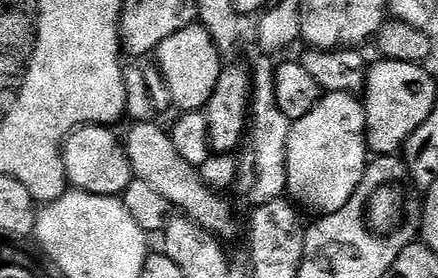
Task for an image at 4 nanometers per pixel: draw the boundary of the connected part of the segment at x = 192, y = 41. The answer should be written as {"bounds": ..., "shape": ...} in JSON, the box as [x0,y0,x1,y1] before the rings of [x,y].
{"bounds":[156,22,224,113],"shape":[[[197,22],[189,24],[184,30],[172,34],[172,38],[160,42],[156,59],[162,70],[163,83],[171,90],[173,107],[179,113],[205,109],[224,67],[224,57],[212,42],[208,30]]]}

